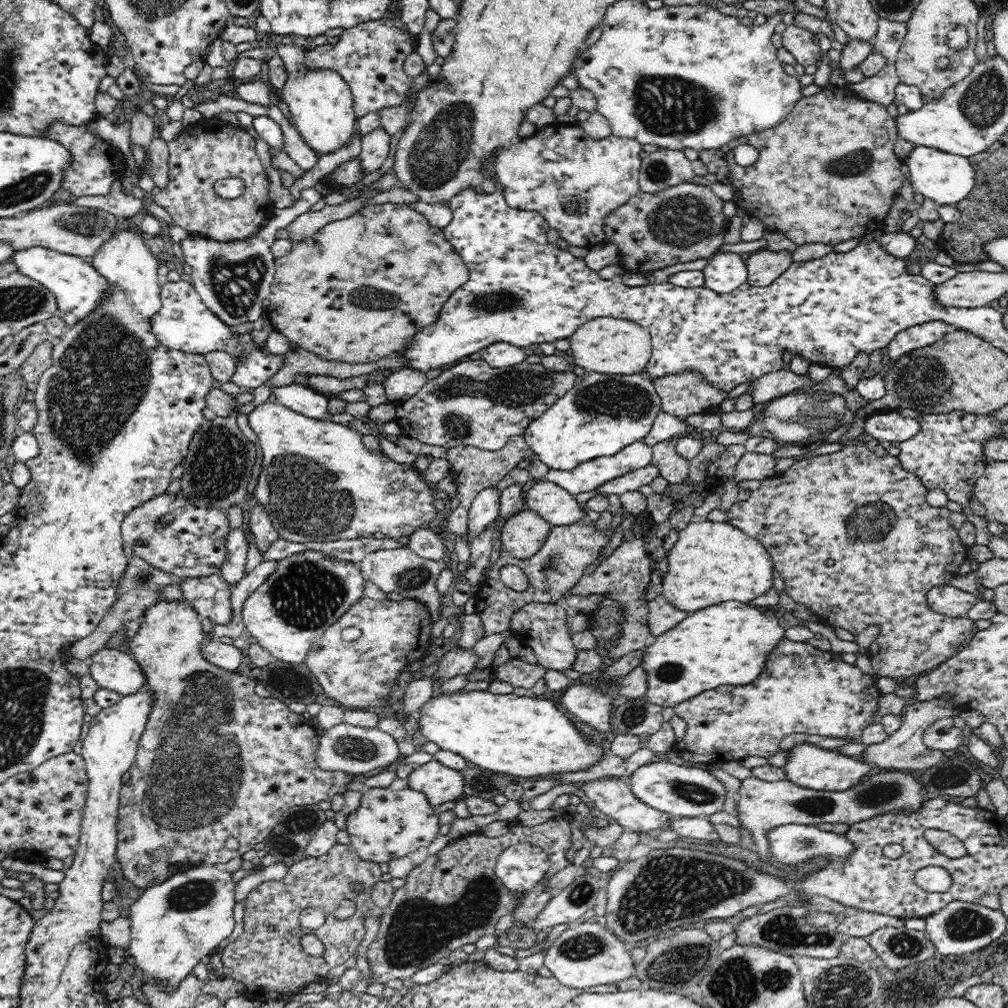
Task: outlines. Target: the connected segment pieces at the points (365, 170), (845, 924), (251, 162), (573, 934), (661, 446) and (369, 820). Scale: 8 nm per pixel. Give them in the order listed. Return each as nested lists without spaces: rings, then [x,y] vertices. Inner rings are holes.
[[[382,128],[362,137],[362,150],[358,156],[360,167],[362,167],[362,176],[380,169],[388,156],[390,139],[391,135],[387,134]]]
[[[858,911],[852,916],[843,916],[839,919],[836,928],[846,937],[867,937],[872,932],[876,932],[879,928],[904,927],[904,919],[889,917],[882,914]]]
[[[211,118],[206,119],[193,127],[184,127],[182,132],[180,132],[180,136],[175,140],[167,142],[169,148],[169,159],[168,159],[168,166],[169,166],[169,181],[168,184],[165,186],[165,189],[162,190],[158,187],[155,187],[151,192],[153,202],[165,208],[171,215],[176,225],[181,226],[184,230],[187,230],[188,233],[198,234],[199,236],[208,237],[212,240],[217,240],[218,242],[232,242],[242,239],[249,239],[252,237],[257,237],[258,231],[262,228],[262,225],[266,220],[268,220],[273,215],[274,205],[270,203],[270,199],[268,198],[268,185],[270,181],[268,179],[268,175],[264,171],[264,166],[256,153],[256,143],[255,140],[250,136],[246,130],[243,128],[230,126],[228,123],[224,122],[220,118]],[[227,178],[240,178],[244,181],[244,192],[242,196],[238,198],[229,199],[220,196],[214,188],[215,182],[220,179],[227,179]]]
[[[584,921],[580,924],[570,925],[570,927],[560,933],[552,943],[552,946],[546,950],[543,965],[550,970],[553,977],[563,986],[576,989],[585,989],[598,985],[613,984],[630,978],[635,972],[632,956],[626,952],[627,947],[624,941],[618,939],[614,933],[600,925],[599,923],[590,923]]]
[[[664,440],[651,446],[651,466],[659,471],[659,476],[668,481],[668,484],[680,484],[686,480],[689,465],[686,459],[679,456],[675,450],[674,440]]]
[[[405,787],[402,790],[392,788],[366,789],[360,806],[346,817],[345,828],[352,846],[367,861],[376,863],[402,858],[420,846],[428,846],[438,836],[438,815],[428,803],[422,791]]]

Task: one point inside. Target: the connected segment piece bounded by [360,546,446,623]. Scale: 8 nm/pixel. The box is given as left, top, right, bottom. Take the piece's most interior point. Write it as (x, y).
(402, 570)

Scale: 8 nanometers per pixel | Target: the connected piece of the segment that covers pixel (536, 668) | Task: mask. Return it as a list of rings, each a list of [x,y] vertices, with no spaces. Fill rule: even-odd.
[[[510,659],[505,664],[494,667],[492,671],[498,680],[508,682],[513,687],[520,686],[530,690],[540,678],[543,678],[547,669],[543,666],[529,664],[522,660]]]

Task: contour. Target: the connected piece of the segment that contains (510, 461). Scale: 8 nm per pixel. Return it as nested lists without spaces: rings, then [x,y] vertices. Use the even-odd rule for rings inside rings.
[[[523,435],[510,437],[500,450],[495,451],[482,450],[468,444],[446,449],[444,458],[452,468],[452,476],[458,484],[458,498],[460,499],[459,506],[451,512],[446,523],[454,537],[458,536],[466,539],[467,542],[470,541],[468,539],[470,532],[468,532],[467,520],[474,498],[481,490],[496,487],[510,471],[517,468],[518,462],[529,457],[533,457],[533,452],[528,447]]]

